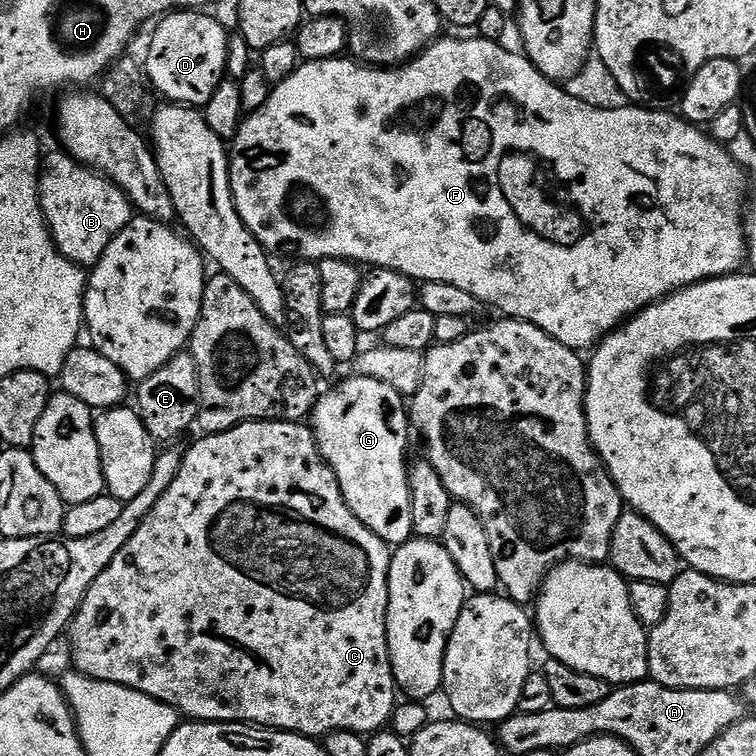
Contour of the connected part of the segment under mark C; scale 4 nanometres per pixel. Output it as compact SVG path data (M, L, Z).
M251 420L245 424L239 424L229 432L213 432L199 437L197 444L192 444L184 452L184 461L178 470L178 478L170 482L170 490L158 498L158 506L146 514L142 526L134 530L134 538L118 550L114 562L98 574L98 578L90 586L90 590L84 596L72 618L70 625L70 636L72 632L72 664L71 667L83 676L89 676L102 682L114 682L118 686L126 686L130 690L138 690L142 694L150 694L150 698L158 698L158 702L170 705L180 713L181 717L192 722L235 722L237 724L251 724L262 728L271 728L281 732L296 732L300 736L311 736L313 738L327 738L331 732L359 732L361 734L375 734L389 727L392 716L395 714L398 705L398 689L396 679L392 673L392 663L388 653L388 571L392 561L392 552L389 545L385 544L382 538L378 538L365 526L362 521L350 510L350 506L344 501L344 495L340 489L338 478L332 467L324 461L320 448L316 445L316 435L312 433L311 427L300 422L289 422L286 420Z

